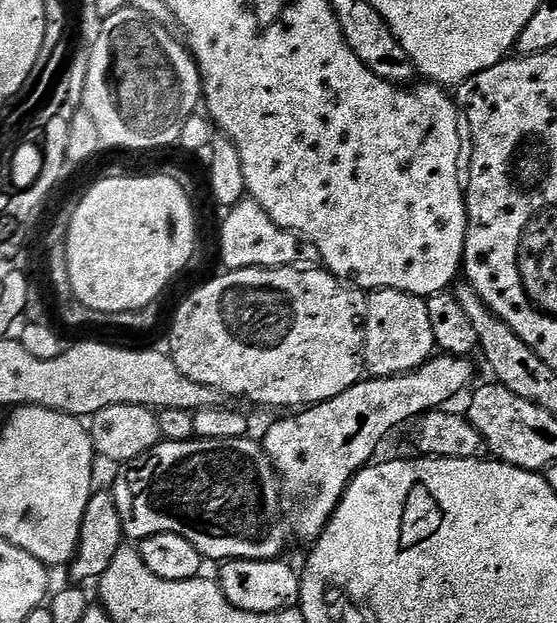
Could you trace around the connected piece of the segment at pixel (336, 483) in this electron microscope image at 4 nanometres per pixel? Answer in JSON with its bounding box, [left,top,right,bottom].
[264,354,474,542]

